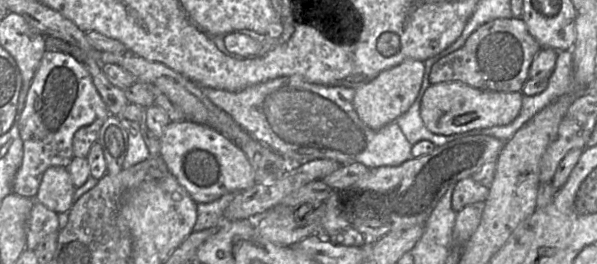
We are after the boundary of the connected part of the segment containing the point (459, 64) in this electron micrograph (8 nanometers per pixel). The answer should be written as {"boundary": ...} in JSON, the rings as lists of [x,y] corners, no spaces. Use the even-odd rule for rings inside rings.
{"boundary":[[[521,17],[494,19],[477,28],[461,48],[436,61],[431,68],[429,81],[431,84],[463,82],[490,91],[521,91],[529,78],[530,65],[540,49]]]}

